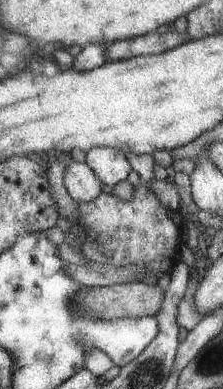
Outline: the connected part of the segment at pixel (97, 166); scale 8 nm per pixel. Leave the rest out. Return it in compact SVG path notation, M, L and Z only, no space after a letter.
M110 146L93 147L86 152L86 162L103 184L115 186L127 180L133 168L126 154Z

